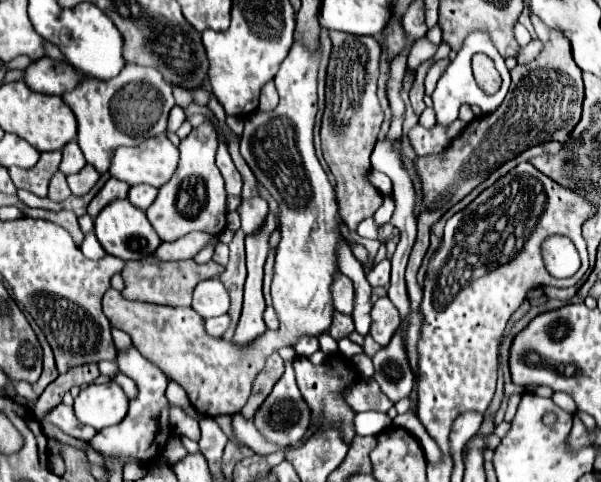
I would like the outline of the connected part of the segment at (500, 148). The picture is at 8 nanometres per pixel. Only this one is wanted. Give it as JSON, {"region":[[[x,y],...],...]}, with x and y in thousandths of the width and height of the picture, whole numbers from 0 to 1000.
{"region":[[[882,33],[889,62],[895,79],[902,79],[902,108],[879,129],[875,137],[859,137],[852,145],[852,174],[849,191],[842,195],[839,212],[819,232],[802,241],[799,249],[789,245],[772,270],[769,286],[755,290],[739,315],[702,324],[692,332],[696,361],[702,369],[702,440],[696,444],[696,494],[686,515],[679,556],[676,556],[676,593],[679,593],[679,618],[682,618],[682,651],[679,672],[672,680],[672,722],[682,751],[682,763],[689,780],[696,780],[696,705],[702,685],[702,598],[696,593],[692,568],[702,548],[702,535],[715,506],[715,469],[732,456],[732,448],[752,432],[759,419],[765,419],[772,407],[779,407],[799,378],[805,378],[829,344],[835,344],[842,332],[852,332],[865,315],[908,295],[908,290],[928,290],[942,295],[952,266],[965,249],[968,228],[968,203],[972,203],[972,178],[968,178],[968,145],[958,137],[945,83],[922,66],[918,58],[908,58],[902,41],[892,33]]]}

